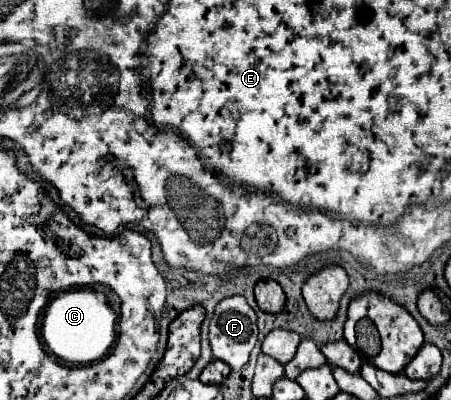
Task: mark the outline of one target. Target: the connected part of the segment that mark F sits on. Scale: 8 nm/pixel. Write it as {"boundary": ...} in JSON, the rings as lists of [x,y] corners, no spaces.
{"boundary":[[[240,295],[234,297],[226,297],[216,305],[214,317],[210,321],[210,347],[214,353],[214,359],[224,361],[226,365],[230,365],[234,371],[242,369],[248,359],[250,359],[250,351],[254,349],[258,339],[258,327],[256,327],[256,313],[254,309],[248,305],[248,301]]]}

